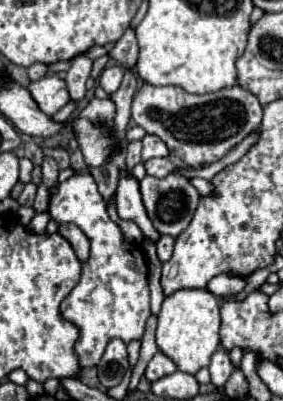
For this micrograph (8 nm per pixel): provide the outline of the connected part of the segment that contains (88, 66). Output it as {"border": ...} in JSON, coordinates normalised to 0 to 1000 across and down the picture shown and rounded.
{"border":[[[297,135],[261,145],[261,155],[233,185],[233,209],[240,209],[240,229],[247,229],[254,249],[283,254],[304,239],[304,200],[325,180],[325,165],[332,165],[332,150],[318,150]]]}

